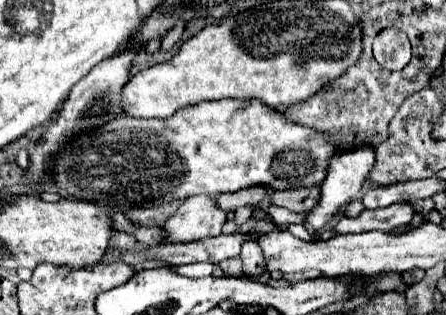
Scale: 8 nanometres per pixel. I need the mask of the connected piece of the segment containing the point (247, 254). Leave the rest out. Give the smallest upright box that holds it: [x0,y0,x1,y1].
[241,233,265,277]

